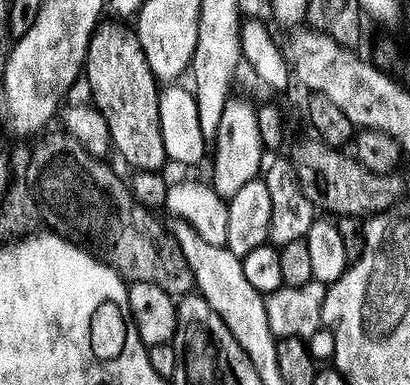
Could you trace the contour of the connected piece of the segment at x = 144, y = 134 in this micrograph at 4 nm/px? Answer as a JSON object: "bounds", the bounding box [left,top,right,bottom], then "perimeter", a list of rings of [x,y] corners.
{"bounds":[82,18,168,172],"perimeter":[[[116,18],[111,19],[105,19],[93,30],[88,43],[88,52],[84,56],[82,76],[88,85],[91,103],[106,118],[106,126],[112,139],[114,152],[117,152],[129,164],[129,169],[137,172],[142,170],[159,172],[165,167],[163,164],[166,164],[168,160],[166,150],[162,146],[162,126],[158,118],[161,89],[158,87],[155,74],[152,73],[146,62],[146,54],[142,54],[142,46],[136,37],[135,27],[128,25],[127,28],[124,25],[127,23]]]}

